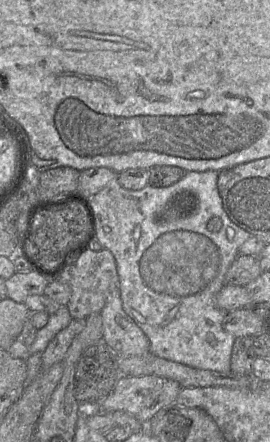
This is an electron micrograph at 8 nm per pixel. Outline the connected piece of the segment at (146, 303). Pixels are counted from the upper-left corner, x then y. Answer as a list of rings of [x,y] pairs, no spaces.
[[[188,171],[176,183],[167,187],[147,185],[140,190],[130,190],[122,187],[117,177],[109,181],[99,192],[90,198],[94,211],[97,241],[109,250],[116,261],[119,276],[119,290],[122,306],[126,314],[142,329],[150,342],[150,353],[173,362],[189,367],[217,371],[231,372],[231,354],[235,338],[223,327],[223,321],[229,312],[216,306],[216,295],[225,286],[225,276],[230,266],[239,255],[240,246],[251,236],[250,233],[234,224],[223,209],[222,200],[217,188],[217,179],[220,171]]]

